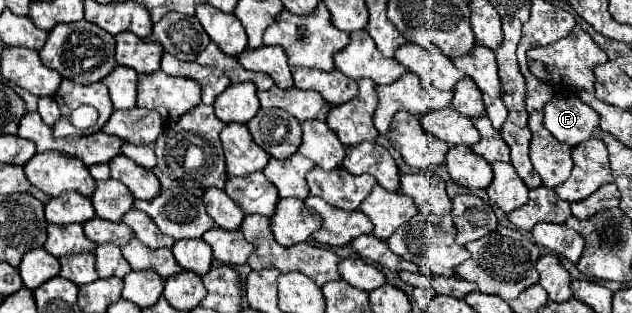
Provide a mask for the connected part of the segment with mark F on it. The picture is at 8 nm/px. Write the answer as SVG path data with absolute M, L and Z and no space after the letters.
M556 94L544 106L544 128L558 140L576 146L580 140L588 140L592 130L600 124L600 116L576 98L576 94Z

